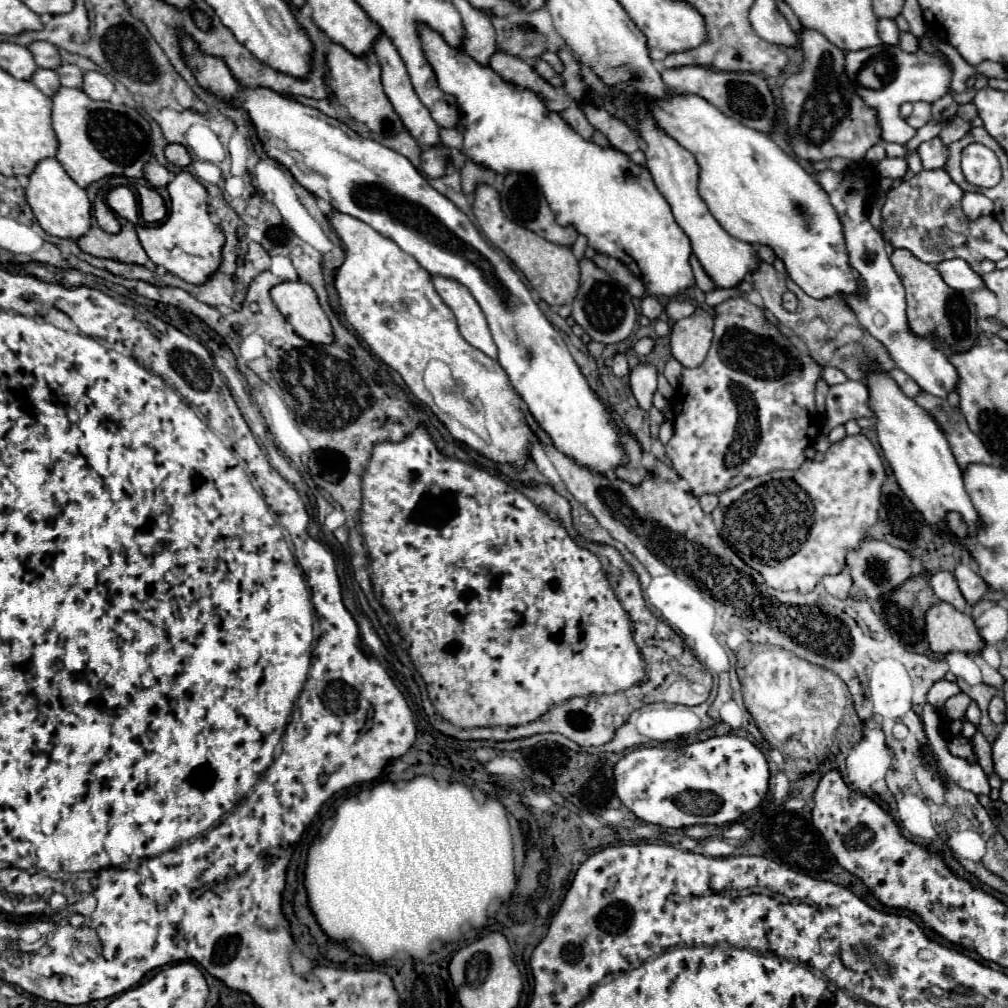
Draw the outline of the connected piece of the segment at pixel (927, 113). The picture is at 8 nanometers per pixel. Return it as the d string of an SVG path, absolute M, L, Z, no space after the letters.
M915 102L913 114L907 118L907 124L913 128L921 128L931 120L931 104L929 102Z

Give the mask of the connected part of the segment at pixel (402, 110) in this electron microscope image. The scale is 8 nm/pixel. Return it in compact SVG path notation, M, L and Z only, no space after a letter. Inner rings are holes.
M381 34L381 38L377 40L375 48L373 48L379 64L381 64L381 82L385 84L385 94L389 96L395 112L399 114L401 122L405 124L405 128L411 132L411 136L417 140L417 144L423 148L423 146L441 146L441 138L439 138L439 126L437 122L431 118L429 110L421 104L419 96L415 94L413 86L411 86L411 80L409 80L409 74L407 74L407 68L405 68L405 62L401 60L397 48L393 46L393 42Z

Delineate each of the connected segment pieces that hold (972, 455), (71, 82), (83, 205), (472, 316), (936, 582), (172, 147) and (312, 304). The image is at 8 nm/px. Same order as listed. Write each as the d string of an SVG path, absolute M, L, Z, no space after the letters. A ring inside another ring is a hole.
M923 390L913 400L921 408L925 408L939 424L939 428L945 432L961 470L967 470L967 466L971 464L991 464L989 450L985 448L981 438L967 426L965 416L957 408L953 408L947 400L927 394Z
M61 64L55 72L59 74L61 86L67 86L67 88L81 88L81 76L83 76L83 70L77 68L75 64Z
M43 158L37 162L35 170L29 174L29 184L25 188L27 202L39 222L39 226L59 238L77 238L89 230L91 224L91 202L81 186L77 186L63 166L55 158Z
M435 276L433 284L441 300L453 310L461 336L489 358L497 358L497 346L491 338L485 314L471 292L463 284L457 284L457 280L445 280L443 276Z
M935 572L935 574L927 574L929 578L929 586L931 590L935 592L935 596L941 600L941 602L947 602L951 604L955 610L963 612L967 608L959 588L957 588L957 582L953 578L951 572Z
M173 142L173 144L167 144L165 156L167 156L167 160L169 160L171 164L181 166L181 168L185 168L185 166L191 162L191 156L189 156L189 152L185 150L185 146L175 144L175 142Z
M299 280L281 282L271 288L271 300L301 338L313 344L329 344L333 340L329 318L309 284Z

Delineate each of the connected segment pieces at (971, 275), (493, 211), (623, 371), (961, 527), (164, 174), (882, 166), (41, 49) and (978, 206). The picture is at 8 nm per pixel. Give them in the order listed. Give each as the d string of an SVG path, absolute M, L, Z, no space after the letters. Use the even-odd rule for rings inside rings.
M953 258L953 260L943 260L937 264L937 270L941 274L941 278L945 280L947 286L951 286L953 290L959 292L967 292L967 290L979 290L983 288L979 274L975 274L969 264L961 258Z
M477 186L475 198L473 198L473 212L477 216L481 232L485 232L487 240L505 252L505 256L525 274L533 290L539 294L541 300L545 300L549 306L563 306L571 304L573 296L579 288L579 262L573 256L571 248L561 248L557 244L549 244L549 240L537 236L535 232L529 232L527 228L521 228L513 220L509 220L499 202L499 194L491 186Z
M615 354L613 358L613 364L611 364L611 370L615 376L629 376L629 366L627 366L627 358L625 354Z
M951 512L951 514L947 516L947 526L949 526L949 530L953 530L957 536L965 538L965 534L967 534L967 528L965 528L965 524L963 524L961 516L957 516L955 512Z
M145 164L143 174L145 174L145 180L155 188L163 188L173 178L173 172L169 172L159 164Z
M885 158L875 166L877 176L887 176L893 180L901 180L907 172L907 162L905 158Z
M31 42L29 50L31 50L31 54L35 58L35 64L39 68L53 68L55 70L57 64L61 64L57 48L49 42Z
M971 192L963 196L963 212L967 220L977 220L979 216L989 216L993 212L993 202L979 192Z

